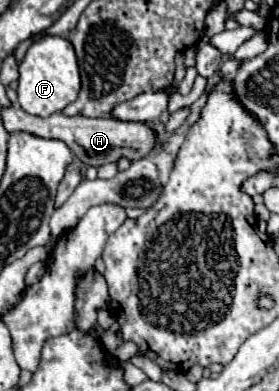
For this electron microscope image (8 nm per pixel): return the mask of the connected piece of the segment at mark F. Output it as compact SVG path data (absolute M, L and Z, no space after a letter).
M44 37L32 43L18 71L18 101L20 107L30 115L48 117L52 113L60 113L80 93L80 69L74 55L74 47L64 37Z

